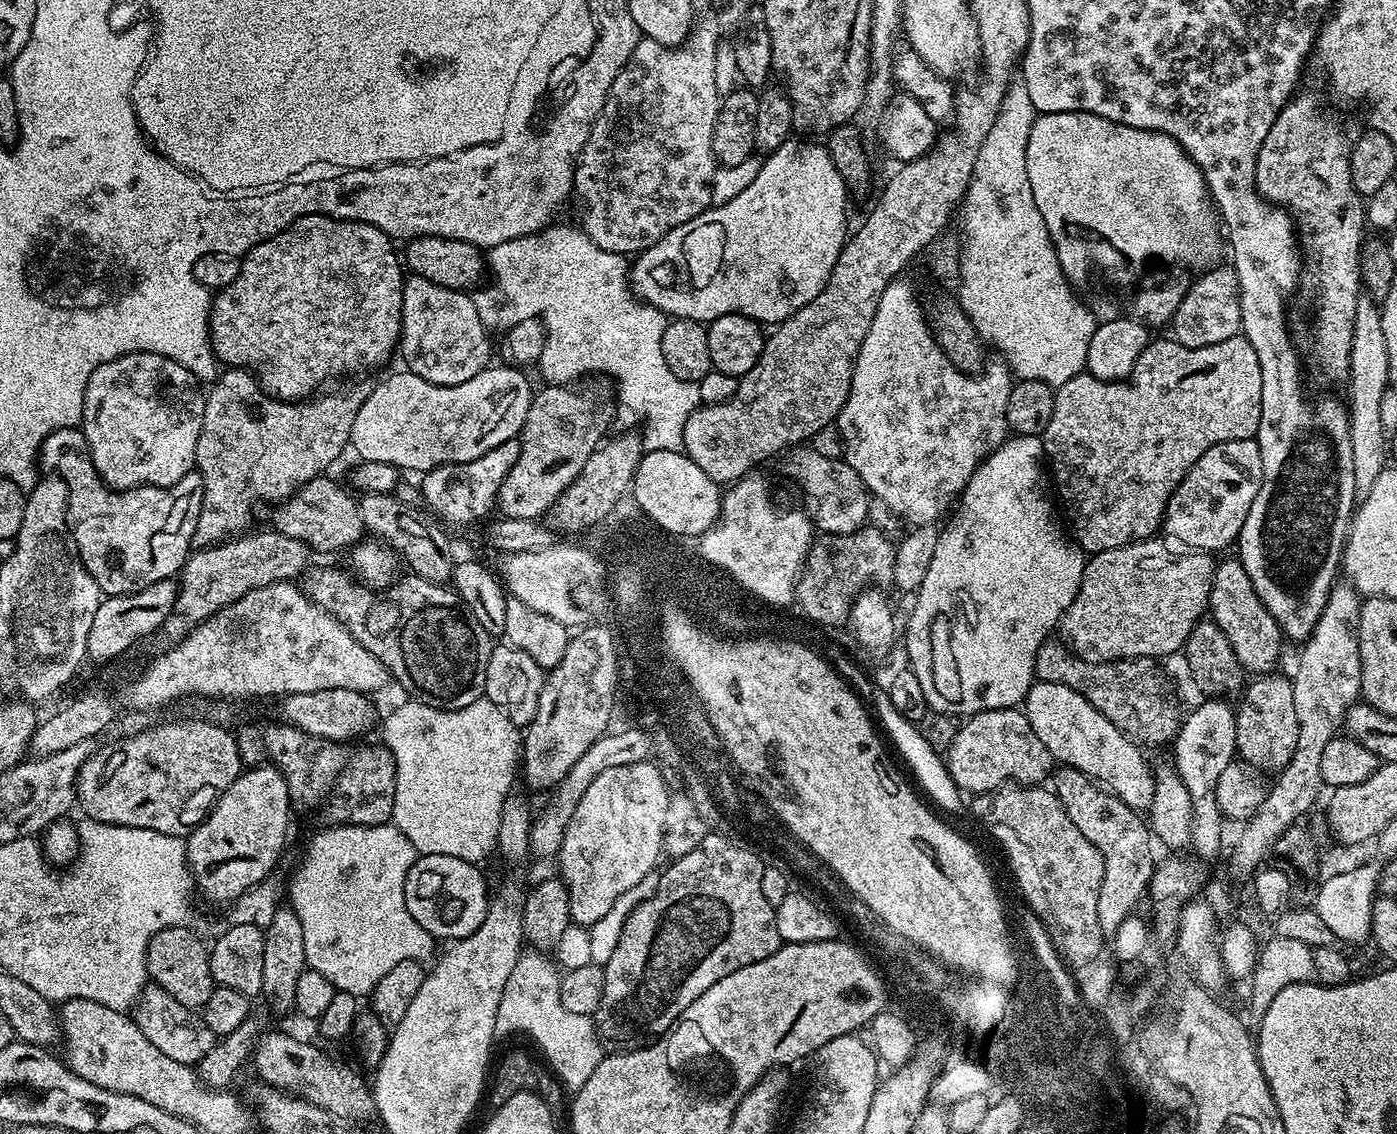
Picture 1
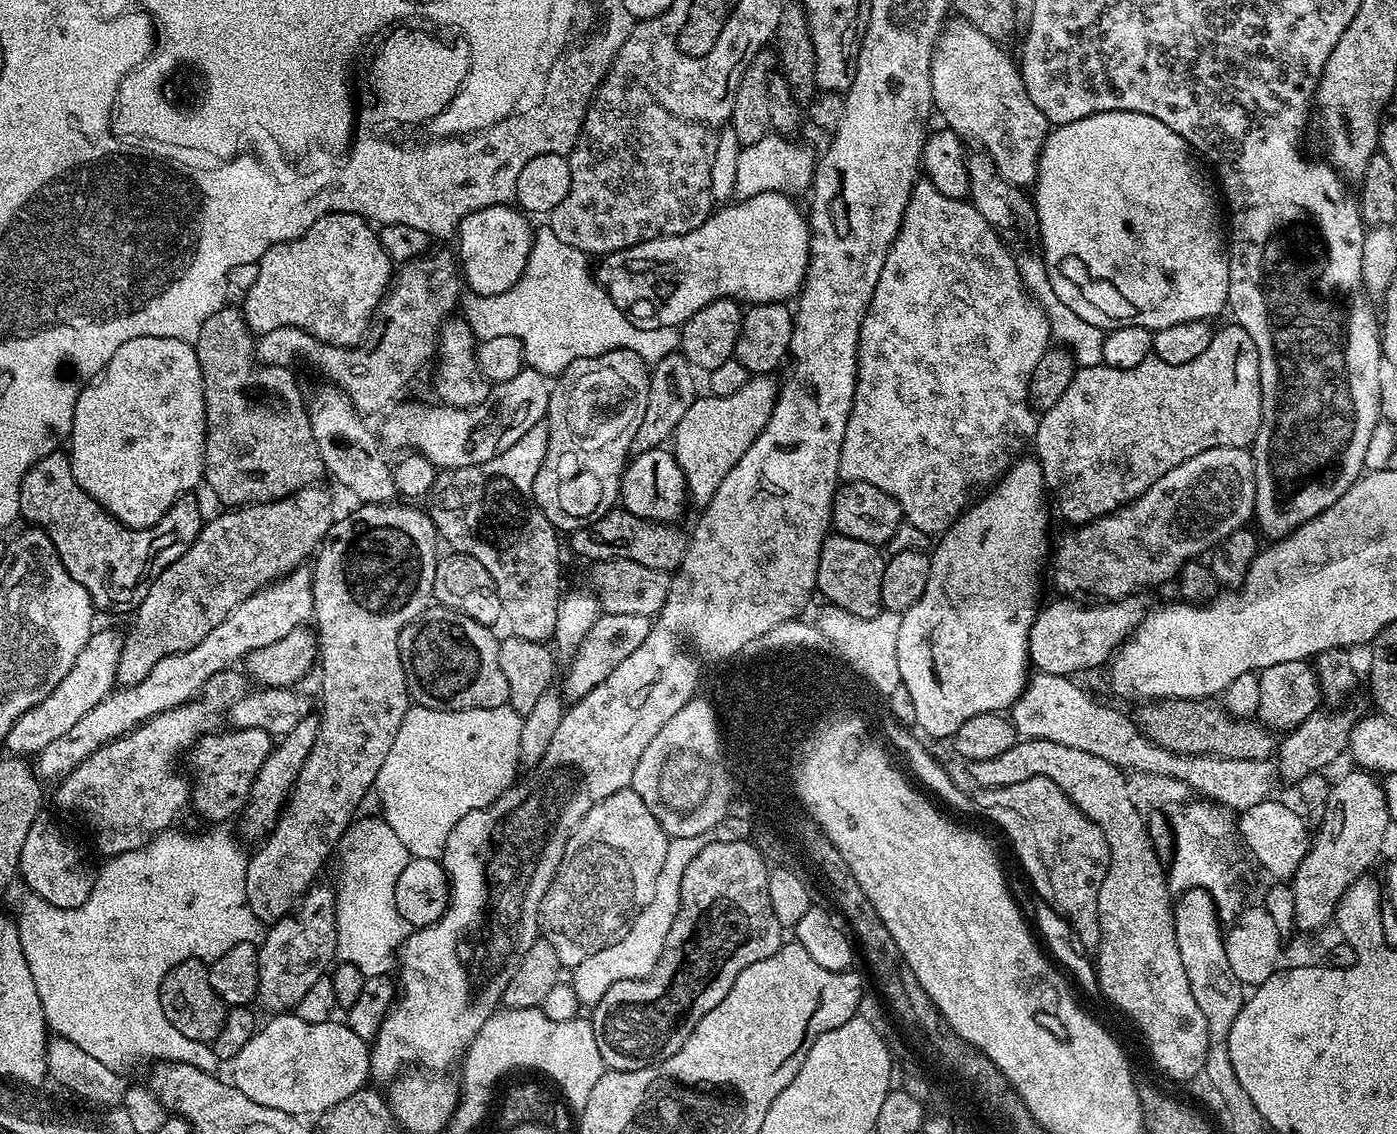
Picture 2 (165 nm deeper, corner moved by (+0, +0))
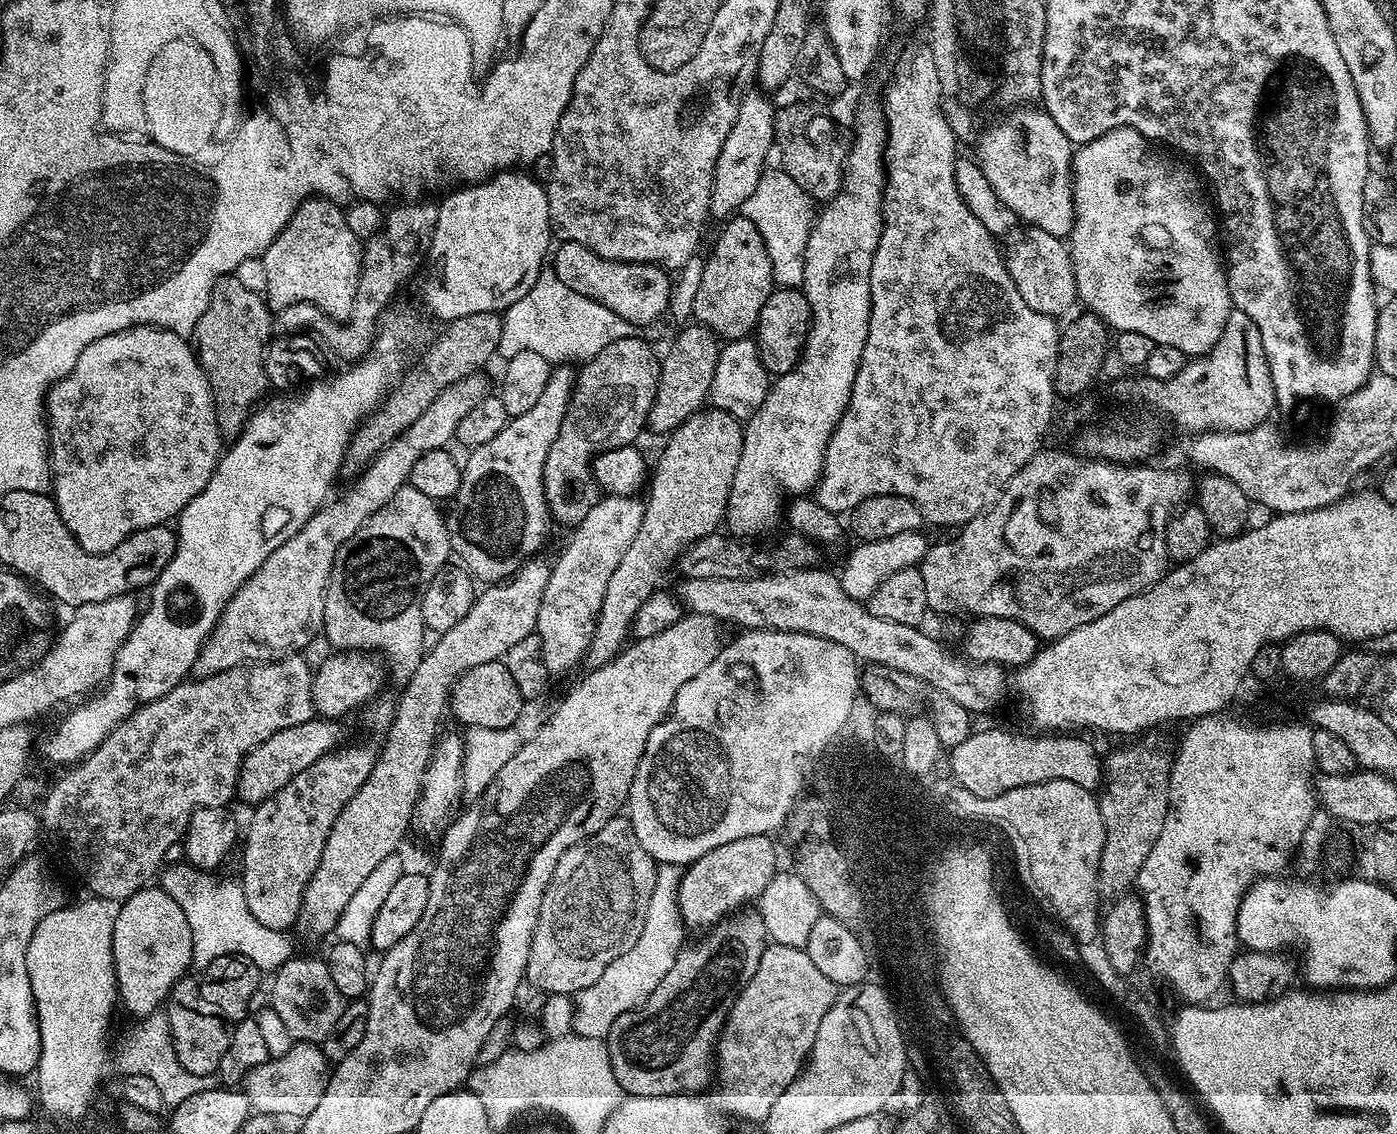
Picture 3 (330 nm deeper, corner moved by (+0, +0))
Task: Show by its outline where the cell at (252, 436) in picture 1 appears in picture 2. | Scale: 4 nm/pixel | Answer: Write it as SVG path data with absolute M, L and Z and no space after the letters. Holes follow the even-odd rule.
M432 250L404 262L395 273L394 283L380 301L363 342L351 348L333 348L297 328L278 326L278 330L259 333L255 341L255 359L261 365L286 368L305 360L324 378L341 388L351 398L357 412L383 413L389 405L401 399L400 391L415 378L416 371L428 359L433 359L438 348L440 327L455 313L452 311L457 311L461 295L462 273L457 257L453 253L451 256L448 252Z

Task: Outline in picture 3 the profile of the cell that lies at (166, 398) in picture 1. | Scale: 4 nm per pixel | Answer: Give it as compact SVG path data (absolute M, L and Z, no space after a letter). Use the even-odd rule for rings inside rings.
M139 324L137 328L127 328L90 342L90 346L82 350L78 362L74 362L74 370L70 370L70 374L66 374L49 388L46 397L46 427L50 449L51 495L68 532L84 551L93 554L110 552L133 532L163 525L171 516L173 519L207 486L222 455L222 435L219 425L216 424L211 387L203 366L197 360L193 345L169 328L153 328L151 324Z

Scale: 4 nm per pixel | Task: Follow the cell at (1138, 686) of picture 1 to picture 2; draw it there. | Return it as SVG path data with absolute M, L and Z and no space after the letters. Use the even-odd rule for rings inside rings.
M1219 699L1207 700L1158 700L1144 702L1139 705L1140 713L1135 713L1134 719L1140 726L1140 731L1148 735L1158 746L1171 752L1187 756L1202 756L1211 754L1225 756L1231 760L1267 760L1277 751L1278 736L1271 728L1265 728L1256 718L1237 718L1227 711Z

